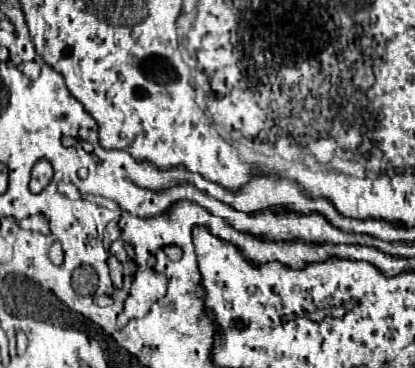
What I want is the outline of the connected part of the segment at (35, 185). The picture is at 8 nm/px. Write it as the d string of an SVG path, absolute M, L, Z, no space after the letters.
M40 159L34 167L32 167L32 179L30 179L30 191L32 193L40 193L52 179L52 165L46 159Z

